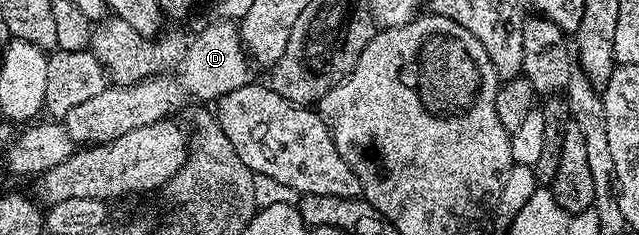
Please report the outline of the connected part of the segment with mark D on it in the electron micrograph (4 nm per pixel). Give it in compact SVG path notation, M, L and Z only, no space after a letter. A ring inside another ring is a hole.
M215 20L212 26L205 27L192 40L188 50L186 47L181 65L174 72L156 74L154 78L134 82L129 86L111 84L106 90L97 92L93 100L77 104L77 108L73 108L73 112L69 112L65 119L69 136L84 147L100 146L117 140L117 136L125 136L125 132L133 132L133 128L145 128L145 124L170 119L174 115L171 113L181 109L190 98L200 98L203 101L200 103L207 104L210 98L218 100L248 85L252 81L252 63L243 39L239 36L239 29L234 21Z

